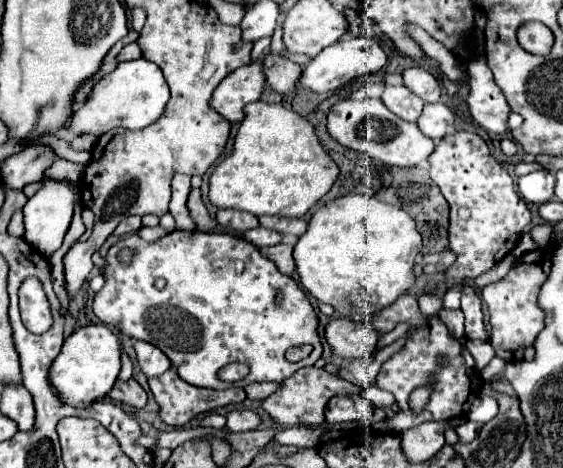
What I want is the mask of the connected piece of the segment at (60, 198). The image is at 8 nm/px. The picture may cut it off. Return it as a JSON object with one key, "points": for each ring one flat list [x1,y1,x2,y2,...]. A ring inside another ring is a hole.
{"points":[[46,180,44,188,40,188,24,206,24,240,44,256,50,256,62,246,62,238,70,226,74,202,78,200,78,190,72,190,68,184,68,180]]}

